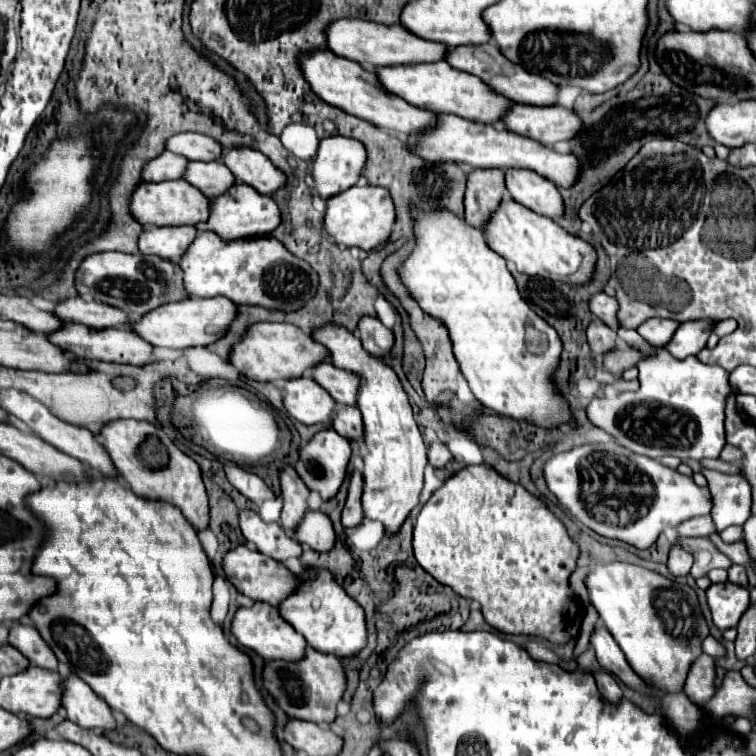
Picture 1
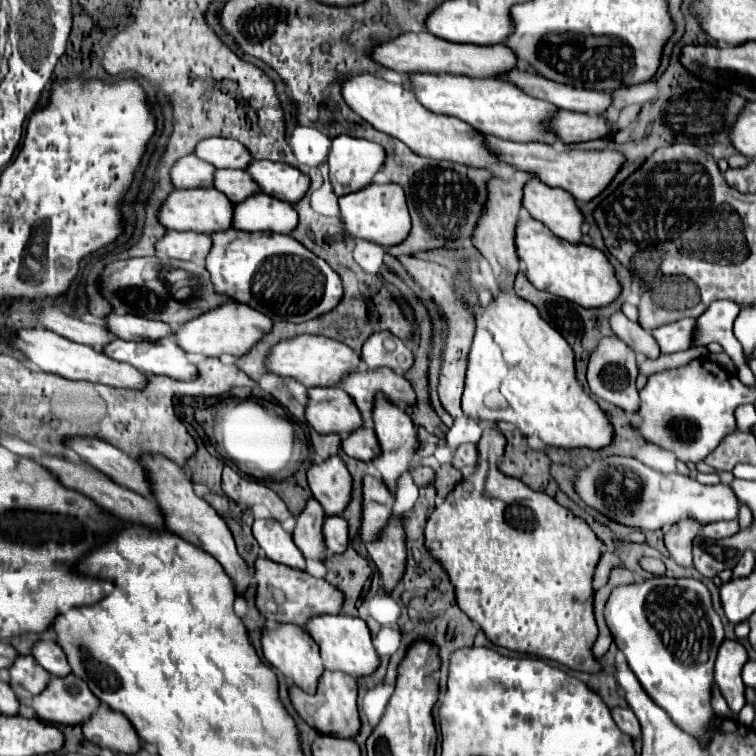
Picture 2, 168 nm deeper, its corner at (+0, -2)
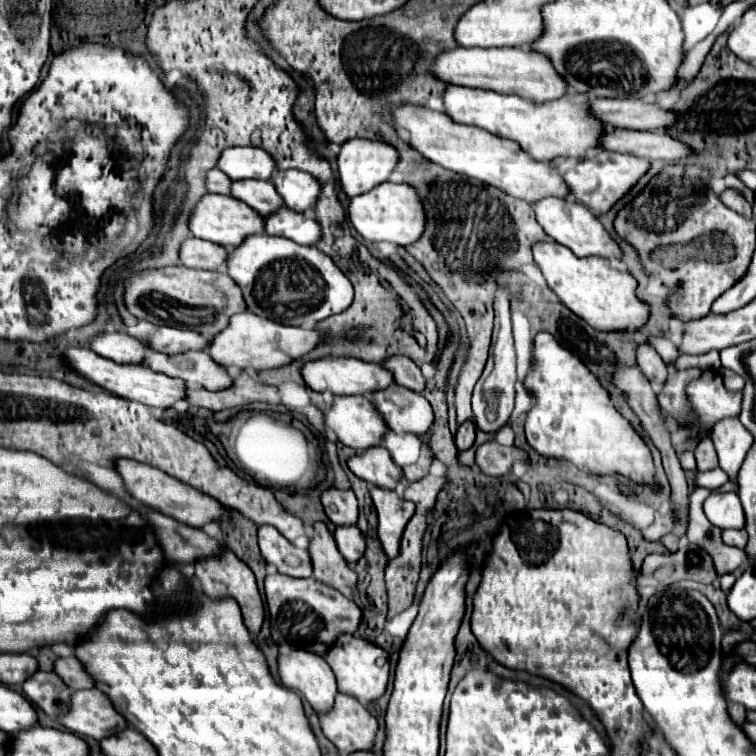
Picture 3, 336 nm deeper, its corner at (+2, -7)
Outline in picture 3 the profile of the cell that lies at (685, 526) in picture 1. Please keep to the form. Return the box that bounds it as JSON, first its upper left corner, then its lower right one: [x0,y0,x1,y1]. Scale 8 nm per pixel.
[722,529,746,547]

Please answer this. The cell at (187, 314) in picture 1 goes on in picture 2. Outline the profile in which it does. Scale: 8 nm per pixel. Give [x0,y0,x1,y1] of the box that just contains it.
[174,300,272,358]

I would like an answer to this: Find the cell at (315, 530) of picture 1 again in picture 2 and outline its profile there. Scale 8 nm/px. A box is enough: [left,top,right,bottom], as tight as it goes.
[324,516,348,554]

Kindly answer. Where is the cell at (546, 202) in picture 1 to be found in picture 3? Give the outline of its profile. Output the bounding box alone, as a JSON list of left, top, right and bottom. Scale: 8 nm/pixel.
[532,197,620,259]

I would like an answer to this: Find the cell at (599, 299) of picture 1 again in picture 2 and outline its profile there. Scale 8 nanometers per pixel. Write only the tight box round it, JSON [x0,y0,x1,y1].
[610,312,660,360]

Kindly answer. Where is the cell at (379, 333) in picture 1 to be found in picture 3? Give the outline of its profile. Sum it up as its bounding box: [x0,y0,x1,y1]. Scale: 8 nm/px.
[382,355,426,393]

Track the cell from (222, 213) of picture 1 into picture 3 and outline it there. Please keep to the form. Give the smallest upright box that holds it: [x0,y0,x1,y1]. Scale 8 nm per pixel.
[264,209,320,245]

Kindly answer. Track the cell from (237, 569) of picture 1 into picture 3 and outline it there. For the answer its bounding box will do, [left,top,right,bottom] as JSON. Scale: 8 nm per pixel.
[264,573,362,655]

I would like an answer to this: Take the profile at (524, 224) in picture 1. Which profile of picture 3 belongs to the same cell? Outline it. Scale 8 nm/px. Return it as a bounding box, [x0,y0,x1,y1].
[532,241,648,329]

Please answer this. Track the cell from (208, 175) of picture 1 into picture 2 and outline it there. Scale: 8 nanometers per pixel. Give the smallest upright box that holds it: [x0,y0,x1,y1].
[214,170,260,204]

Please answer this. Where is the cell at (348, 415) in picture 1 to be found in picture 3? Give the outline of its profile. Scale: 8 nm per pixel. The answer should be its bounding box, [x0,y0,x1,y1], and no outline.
[348,447,402,489]

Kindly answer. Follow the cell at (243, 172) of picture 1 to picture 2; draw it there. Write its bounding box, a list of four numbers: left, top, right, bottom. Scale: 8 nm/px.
[248,160,310,204]

